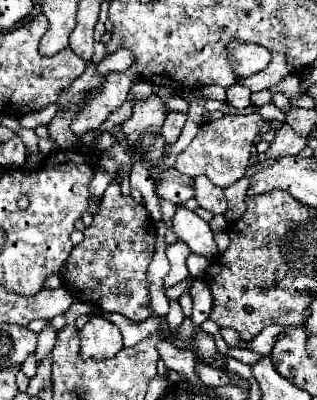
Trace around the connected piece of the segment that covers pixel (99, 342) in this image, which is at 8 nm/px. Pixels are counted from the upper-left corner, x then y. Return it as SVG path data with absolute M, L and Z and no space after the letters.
M101 317L89 319L89 323L79 331L79 338L82 359L111 359L124 347L121 331Z

